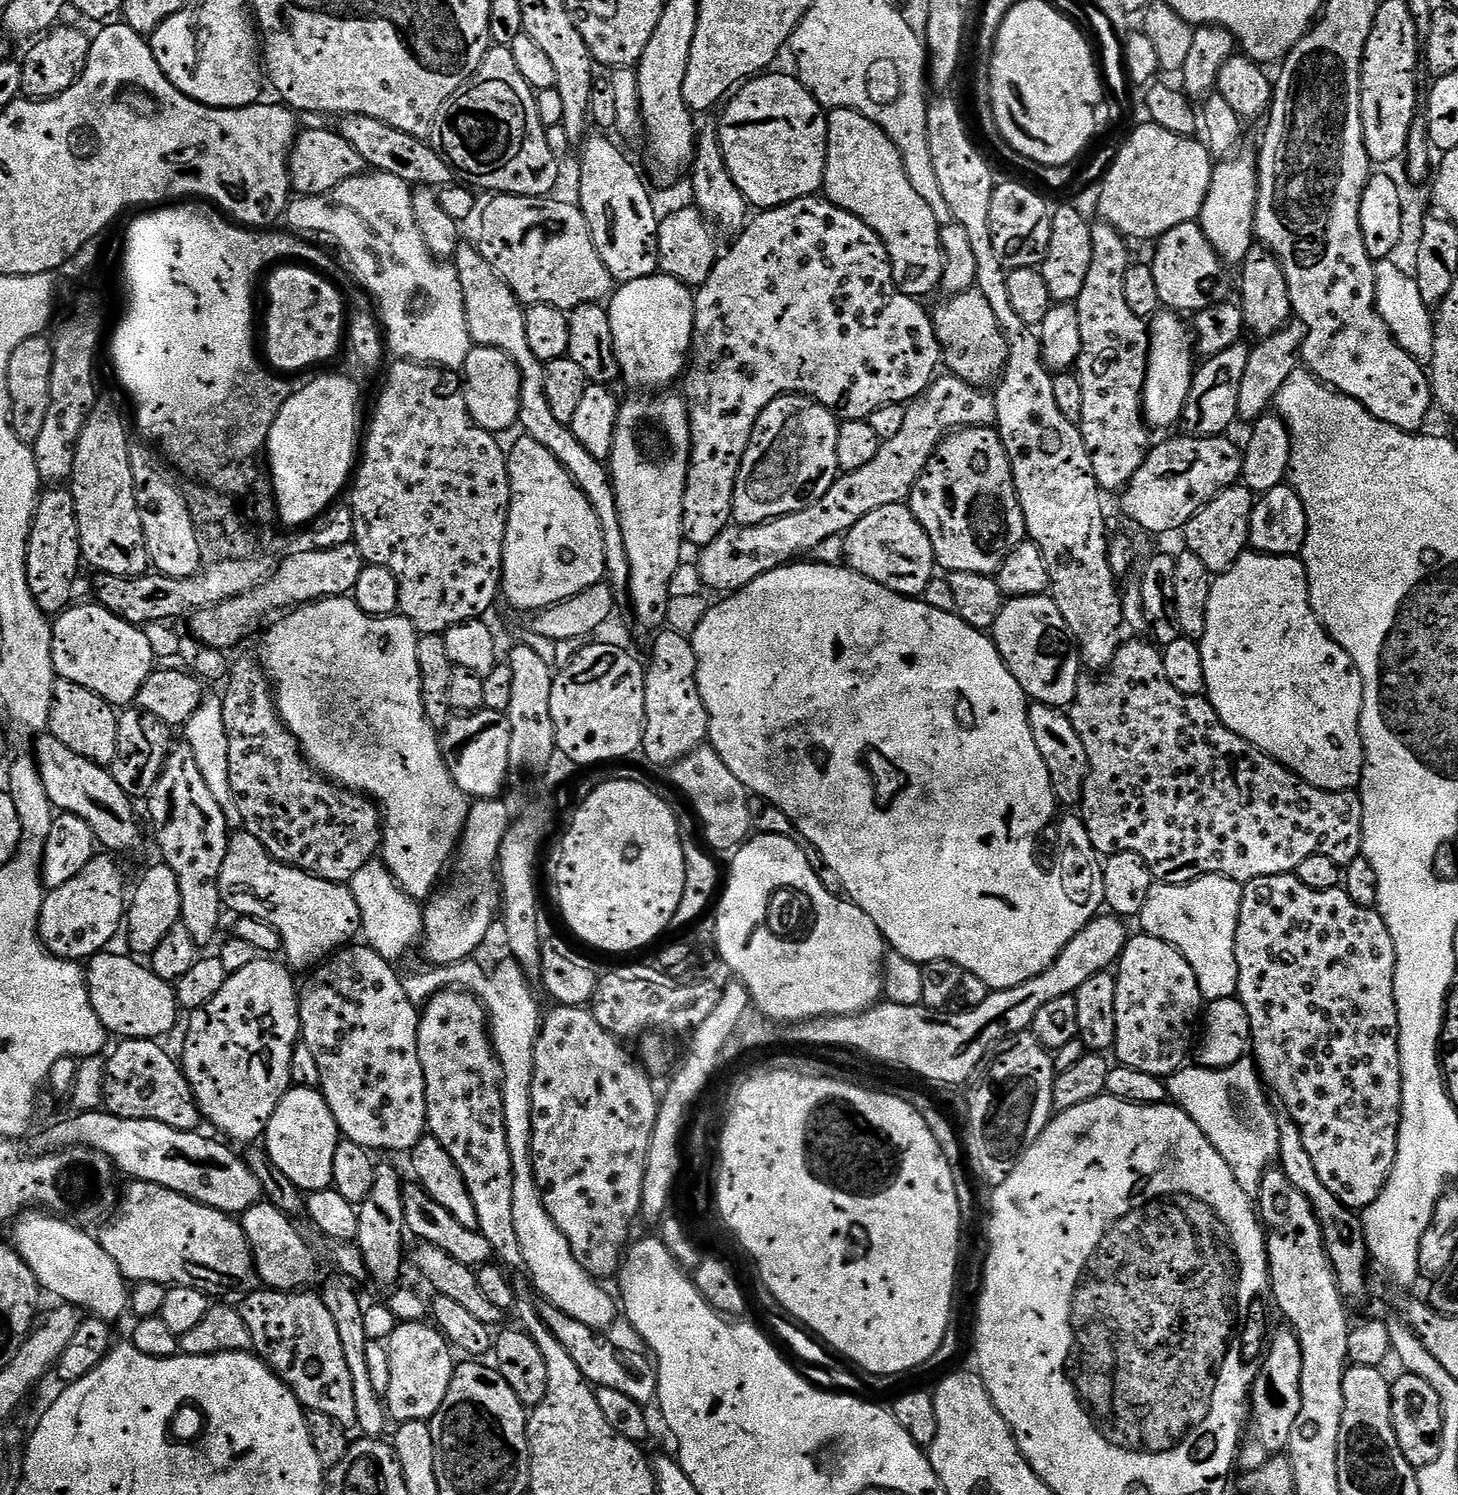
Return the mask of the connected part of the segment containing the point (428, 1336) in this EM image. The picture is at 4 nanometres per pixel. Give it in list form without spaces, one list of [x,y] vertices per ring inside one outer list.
[[[400,1322],[386,1339],[390,1354],[390,1386],[386,1393],[386,1411],[397,1425],[415,1420],[431,1421],[450,1390],[454,1367],[454,1349],[440,1329],[428,1322]]]

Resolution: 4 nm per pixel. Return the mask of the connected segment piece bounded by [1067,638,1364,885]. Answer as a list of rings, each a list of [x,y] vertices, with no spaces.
[[[1128,638],[1121,643],[1120,648],[1114,654],[1114,662],[1105,671],[1095,676],[1092,674],[1081,675],[1078,682],[1078,690],[1074,694],[1074,702],[1067,709],[1068,717],[1072,720],[1074,730],[1078,730],[1078,738],[1082,738],[1082,746],[1086,746],[1086,758],[1088,759],[1088,777],[1084,780],[1084,798],[1082,801],[1082,822],[1086,826],[1086,830],[1090,834],[1090,842],[1096,847],[1097,853],[1101,857],[1107,858],[1118,854],[1119,852],[1133,852],[1138,854],[1138,858],[1142,858],[1146,862],[1146,866],[1150,866],[1150,874],[1153,881],[1161,884],[1185,884],[1191,880],[1196,880],[1199,876],[1225,876],[1231,880],[1236,880],[1239,884],[1249,884],[1254,878],[1266,878],[1267,876],[1283,876],[1285,874],[1295,873],[1298,866],[1302,866],[1303,860],[1306,858],[1314,858],[1315,856],[1325,856],[1330,858],[1335,864],[1347,866],[1350,862],[1354,862],[1362,855],[1364,846],[1364,827],[1362,826],[1362,818],[1364,817],[1364,807],[1360,801],[1359,795],[1355,791],[1331,792],[1330,790],[1322,790],[1315,788],[1306,783],[1300,776],[1295,776],[1289,768],[1283,768],[1276,760],[1266,755],[1262,750],[1258,750],[1250,742],[1246,742],[1246,738],[1242,738],[1238,734],[1234,734],[1234,730],[1230,730],[1222,722],[1222,718],[1218,718],[1218,714],[1214,710],[1214,706],[1204,696],[1187,696],[1178,690],[1174,690],[1174,686],[1170,686],[1170,682],[1166,678],[1166,670],[1162,666],[1162,652],[1155,643],[1140,640],[1144,638]]]

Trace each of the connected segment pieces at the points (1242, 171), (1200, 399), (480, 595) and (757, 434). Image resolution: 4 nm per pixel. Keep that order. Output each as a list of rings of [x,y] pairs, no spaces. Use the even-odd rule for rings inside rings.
[[[1243,152],[1221,159],[1213,167],[1210,190],[1206,194],[1206,202],[1202,206],[1198,221],[1210,246],[1214,246],[1220,259],[1228,266],[1243,264],[1246,254],[1254,246],[1256,191],[1260,185],[1260,177],[1257,157],[1253,153],[1251,156],[1250,153]]]
[[[1244,342],[1230,346],[1220,354],[1207,357],[1197,367],[1192,378],[1190,394],[1184,407],[1183,427],[1189,435],[1218,436],[1227,433],[1228,428],[1237,421],[1239,389],[1242,386],[1243,372],[1249,361],[1251,347]]]
[[[397,359],[396,365],[388,372],[388,381],[376,400],[376,409],[372,412],[372,421],[368,424],[368,437],[362,440],[362,459],[354,472],[350,484],[352,500],[350,507],[354,514],[354,542],[362,554],[365,565],[382,566],[394,574],[400,591],[399,615],[406,617],[420,636],[438,636],[462,622],[479,620],[487,617],[496,596],[501,595],[500,575],[504,569],[504,539],[506,538],[506,522],[508,507],[512,497],[512,483],[508,473],[508,457],[505,449],[495,435],[487,432],[474,422],[470,410],[466,406],[466,398],[462,380],[455,371],[445,370],[430,364],[417,364],[411,360]]]
[[[780,396],[758,418],[752,431],[750,446],[746,446],[746,454],[742,458],[742,466],[738,470],[738,478],[734,486],[734,502],[732,503],[732,520],[737,524],[761,524],[786,514],[794,514],[798,510],[806,510],[806,506],[814,506],[836,477],[841,475],[838,466],[838,418],[829,408],[823,406],[809,396]]]

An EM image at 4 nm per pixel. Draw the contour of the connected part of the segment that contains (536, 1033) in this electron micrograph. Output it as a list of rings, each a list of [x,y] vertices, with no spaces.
[[[469,958],[460,964],[446,964],[443,966],[425,967],[425,972],[416,972],[413,976],[403,977],[406,998],[417,1006],[423,1006],[432,999],[433,996],[455,986],[461,990],[467,990],[473,996],[479,998],[487,1008],[490,1017],[490,1035],[492,1037],[492,1048],[496,1052],[496,1057],[500,1059],[502,1074],[504,1075],[504,1085],[502,1094],[504,1095],[504,1117],[506,1118],[506,1138],[508,1139],[508,1149],[512,1159],[512,1173],[514,1174],[514,1231],[518,1233],[518,1246],[522,1246],[522,1258],[526,1272],[532,1275],[532,1284],[544,1295],[543,1299],[549,1304],[553,1304],[562,1314],[574,1318],[578,1322],[586,1322],[586,1326],[597,1330],[608,1330],[612,1323],[618,1320],[618,1304],[604,1288],[599,1288],[594,1277],[586,1271],[574,1258],[574,1250],[570,1250],[570,1242],[566,1242],[566,1234],[558,1230],[554,1218],[546,1214],[544,1197],[542,1190],[536,1185],[536,1179],[532,1173],[532,1099],[530,1090],[534,1082],[534,1046],[536,1039],[540,1037],[542,1027],[542,1011],[540,1004],[536,1001],[536,992],[532,989],[529,973],[520,967],[518,961],[508,958],[506,962],[493,974],[488,977],[486,973],[480,972],[476,980],[472,980],[472,971],[476,968],[476,960]]]

